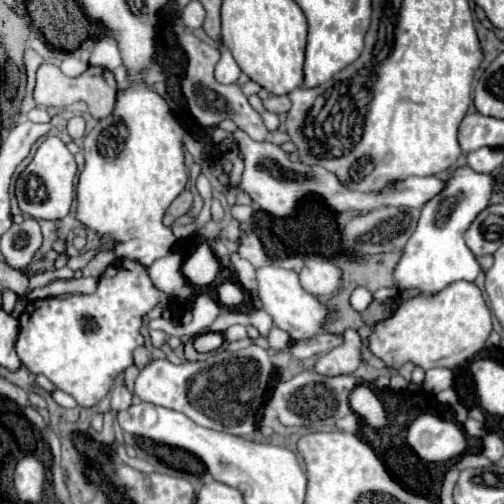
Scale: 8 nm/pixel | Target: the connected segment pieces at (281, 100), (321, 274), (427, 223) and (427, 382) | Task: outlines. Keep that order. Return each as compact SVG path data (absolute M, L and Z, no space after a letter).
M268 97L268 99L264 99L264 107L266 107L266 111L270 111L270 113L276 113L276 115L280 115L280 113L288 113L290 111L290 99L288 97Z
M308 259L300 273L302 287L316 297L336 293L342 287L342 281L342 269L326 259Z
M456 167L446 181L446 187L432 197L420 213L416 231L408 239L402 259L394 269L394 283L398 289L420 289L422 293L438 293L456 281L474 281L480 265L464 243L464 233L476 215L490 205L494 193L494 177L490 173L476 173L472 167Z
M436 367L436 369L428 369L426 371L426 379L424 379L424 389L428 393L440 393L448 387L452 387L454 383L454 373L452 369L442 369L442 367Z

